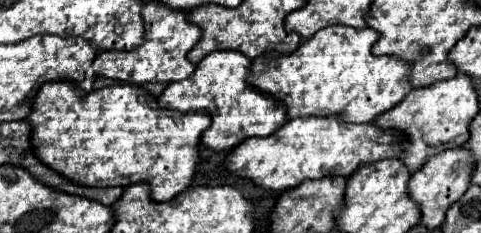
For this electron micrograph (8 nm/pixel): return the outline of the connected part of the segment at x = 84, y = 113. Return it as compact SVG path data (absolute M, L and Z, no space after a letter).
M72 81L44 83L34 97L34 111L28 121L34 125L32 145L36 147L36 155L54 171L76 183L92 187L128 187L132 183L140 183L142 179L150 179L152 195L158 201L168 201L188 189L200 159L200 135L212 123L206 111L174 115L174 111L158 107L158 101L154 101L154 97L138 85L108 85L94 89L84 97L84 91Z

